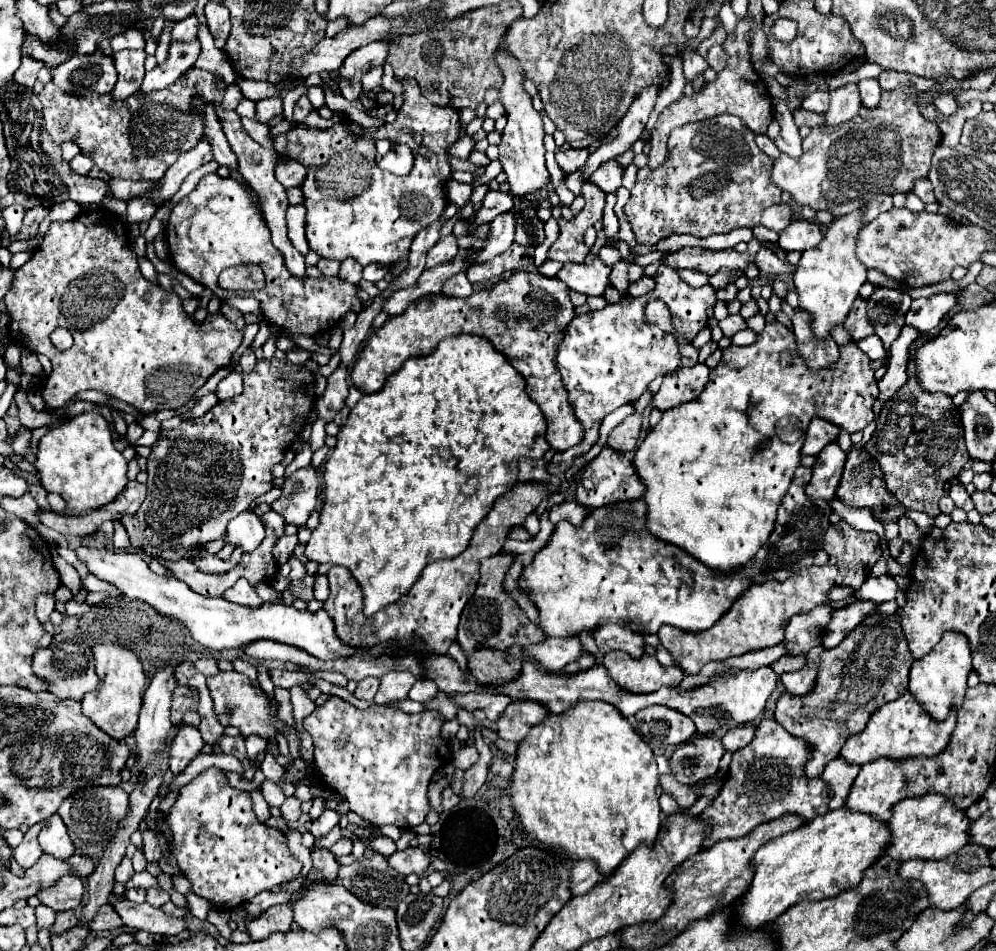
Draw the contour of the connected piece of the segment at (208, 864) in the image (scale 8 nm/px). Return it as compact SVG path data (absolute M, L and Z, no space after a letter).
M207 768L193 782L183 786L167 820L175 838L173 854L181 872L189 878L193 892L205 900L211 900L213 906L235 908L263 890L271 890L297 878L301 872L301 862L287 848L287 836L271 826L265 826L253 812L249 792L233 788L225 772L219 768Z

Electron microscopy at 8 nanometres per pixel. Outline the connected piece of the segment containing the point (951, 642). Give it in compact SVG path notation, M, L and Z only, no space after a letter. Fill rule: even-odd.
M945 634L941 642L931 650L931 654L913 662L909 676L909 692L935 722L943 722L949 712L957 710L963 704L967 676L971 670L971 650L967 638L963 638L961 634Z

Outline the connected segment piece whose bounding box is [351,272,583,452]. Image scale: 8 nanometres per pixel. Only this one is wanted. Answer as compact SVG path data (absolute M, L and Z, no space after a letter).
M517 272L493 288L475 292L469 298L431 294L413 302L403 314L387 318L359 354L359 360L351 370L351 380L363 394L379 392L385 386L387 376L397 372L405 360L431 354L443 338L459 334L483 336L525 378L525 392L545 414L547 442L553 450L563 452L583 440L583 426L573 414L555 362L563 332L573 318L575 306L569 298L569 286L559 282L559 278L547 278L539 272Z

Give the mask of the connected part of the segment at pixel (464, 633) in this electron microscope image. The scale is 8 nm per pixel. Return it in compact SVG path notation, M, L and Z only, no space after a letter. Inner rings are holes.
M497 554L497 556L481 562L481 568L479 568L481 578L479 578L477 590L475 590L471 602L467 602L467 606L461 614L461 622L459 622L457 644L461 646L463 652L471 652L471 650L487 648L487 646L495 648L495 650L507 650L515 644L531 646L531 644L539 644L545 640L545 634L527 618L527 614L519 608L519 604L503 590L503 578L505 578L505 572L509 570L513 558L515 556L511 556L511 554Z

